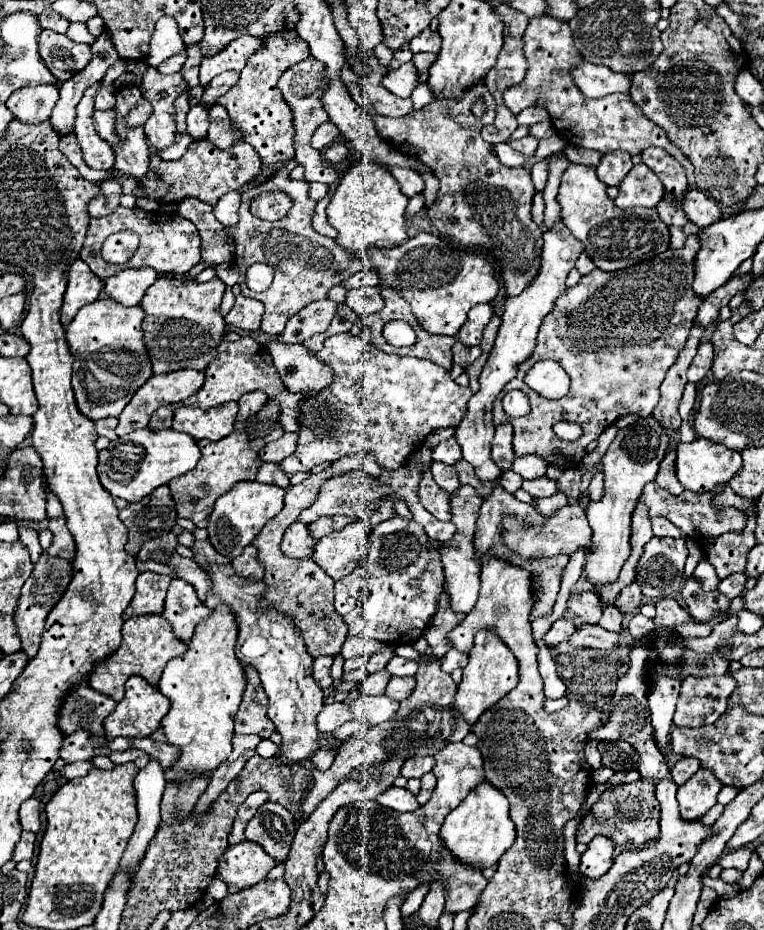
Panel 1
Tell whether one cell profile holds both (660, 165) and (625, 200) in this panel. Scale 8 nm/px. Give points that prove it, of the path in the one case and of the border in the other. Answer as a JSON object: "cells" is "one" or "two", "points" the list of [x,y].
{"cells":"two","points":[[643,162],[661,180],[661,183],[663,184],[663,187],[665,188],[667,195]]}

